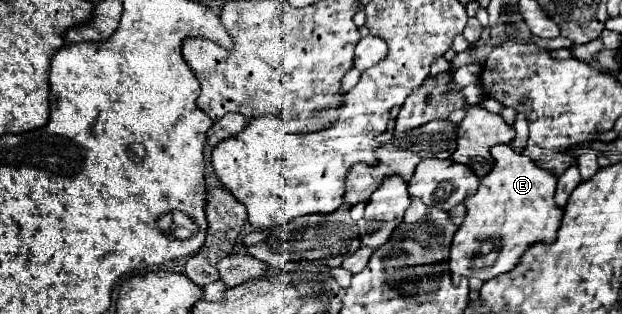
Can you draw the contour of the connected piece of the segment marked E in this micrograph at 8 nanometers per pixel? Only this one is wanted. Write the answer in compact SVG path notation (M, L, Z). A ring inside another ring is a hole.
M507 145L491 147L491 157L495 159L495 167L479 179L477 191L463 201L467 213L453 237L449 257L453 281L459 281L459 277L479 277L487 281L511 271L529 245L537 241L555 241L561 225L563 209L555 207L553 199L557 185L555 173L539 167ZM475 241L479 241L477 249ZM485 241L491 241L489 251Z

